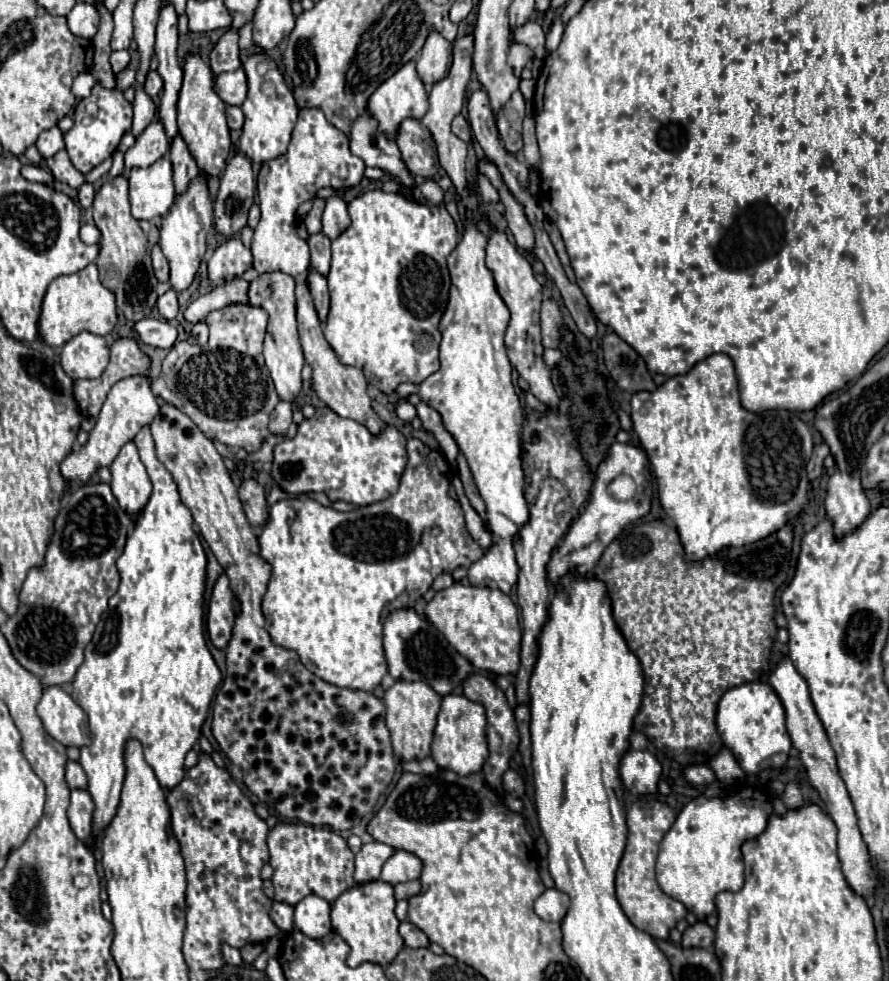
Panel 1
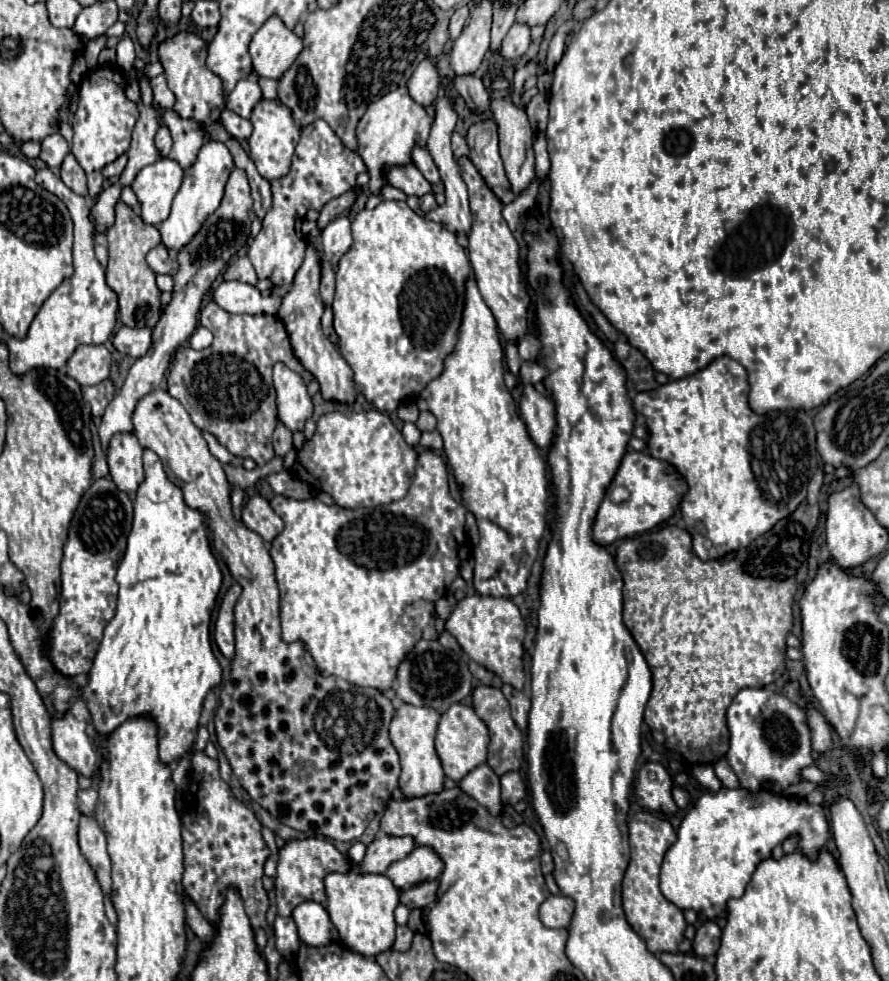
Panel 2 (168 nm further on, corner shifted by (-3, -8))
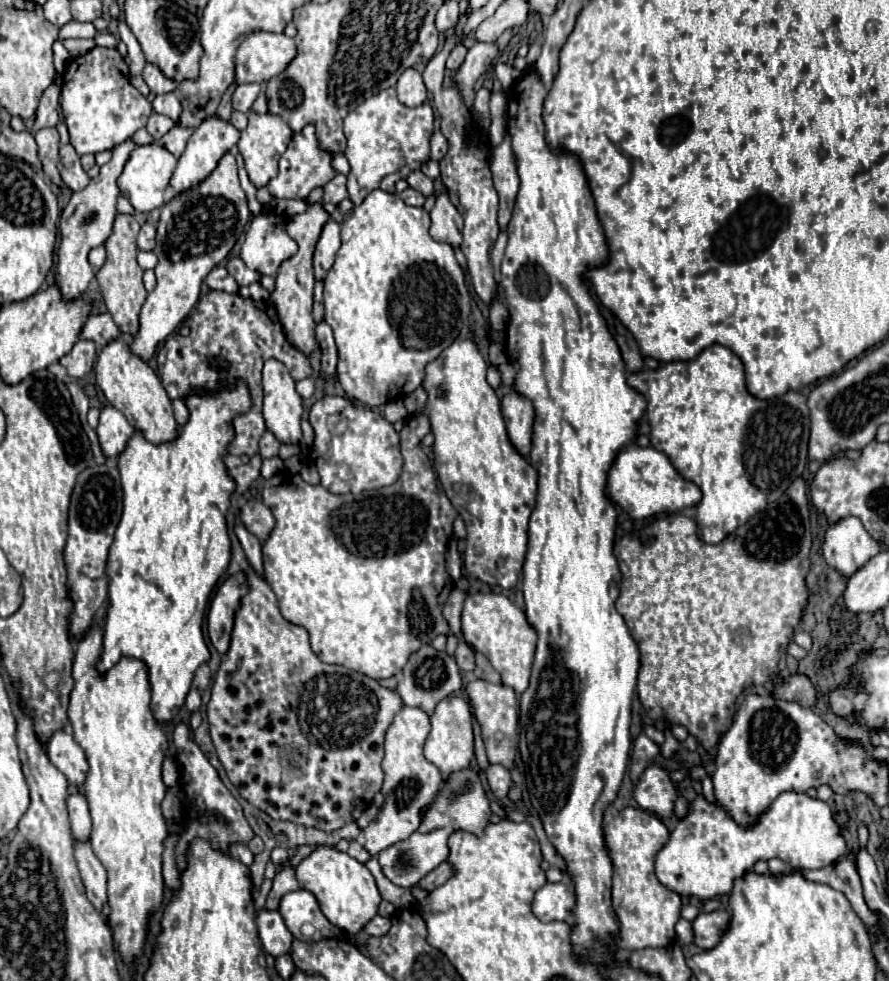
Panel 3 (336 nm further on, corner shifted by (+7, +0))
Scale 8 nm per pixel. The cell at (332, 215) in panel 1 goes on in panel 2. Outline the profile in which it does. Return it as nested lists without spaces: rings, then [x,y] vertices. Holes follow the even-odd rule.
[[[339,216],[329,222],[321,232],[321,250],[323,258],[337,268],[339,258],[351,248],[351,222],[347,216]]]

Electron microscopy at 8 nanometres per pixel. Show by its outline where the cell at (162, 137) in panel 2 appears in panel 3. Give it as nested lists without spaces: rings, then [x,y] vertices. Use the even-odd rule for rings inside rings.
[[[153,112],[151,118],[149,118],[149,122],[147,122],[147,132],[149,132],[149,134],[155,138],[155,142],[157,142],[157,140],[161,140],[161,136],[167,134],[173,126],[175,126],[175,122],[171,122],[171,118]]]

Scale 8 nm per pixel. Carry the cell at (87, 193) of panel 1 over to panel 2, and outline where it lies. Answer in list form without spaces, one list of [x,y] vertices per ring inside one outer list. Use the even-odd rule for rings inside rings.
[[[91,172],[87,176],[87,182],[89,182],[89,200],[95,200],[97,194],[103,190],[103,176],[101,176],[101,172]]]

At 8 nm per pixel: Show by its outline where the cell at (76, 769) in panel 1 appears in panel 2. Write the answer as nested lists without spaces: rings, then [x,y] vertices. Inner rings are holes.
[[[87,788],[87,790],[79,790],[77,798],[79,798],[79,810],[83,814],[93,814],[95,806],[97,806],[97,790],[95,788]]]

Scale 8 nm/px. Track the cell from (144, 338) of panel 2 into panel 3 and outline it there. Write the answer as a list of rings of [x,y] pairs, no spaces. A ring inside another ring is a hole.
[[[91,312],[81,328],[81,334],[79,334],[79,340],[91,340],[95,342],[97,346],[105,346],[109,340],[117,338],[121,332],[117,328],[117,324],[113,322],[111,314],[105,312],[105,314],[95,314]]]

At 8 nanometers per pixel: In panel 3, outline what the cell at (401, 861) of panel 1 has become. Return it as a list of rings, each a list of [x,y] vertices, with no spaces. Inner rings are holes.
[[[463,768],[459,772],[451,772],[443,780],[435,800],[431,802],[431,810],[427,810],[427,814],[423,816],[421,826],[407,840],[395,842],[393,846],[389,846],[387,850],[381,850],[377,854],[377,860],[381,864],[383,874],[395,886],[401,886],[401,888],[415,886],[435,866],[439,866],[441,862],[447,860],[447,854],[449,854],[447,840],[453,832],[463,830],[463,832],[471,832],[475,836],[481,836],[485,832],[485,826],[489,824],[491,814],[493,812],[489,808],[489,798],[485,794],[483,784],[481,784],[479,770]]]

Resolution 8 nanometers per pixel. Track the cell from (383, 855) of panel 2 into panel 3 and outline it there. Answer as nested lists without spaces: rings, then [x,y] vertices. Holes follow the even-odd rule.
[[[403,706],[393,724],[387,730],[385,736],[385,758],[383,758],[383,772],[385,782],[381,788],[381,794],[385,796],[383,806],[379,808],[379,814],[373,818],[373,822],[363,830],[365,836],[365,848],[375,856],[381,850],[389,848],[391,844],[409,838],[421,824],[423,806],[429,806],[443,782],[443,776],[437,766],[425,760],[423,756],[423,744],[427,740],[427,734],[431,730],[429,716],[421,708],[409,708]]]

